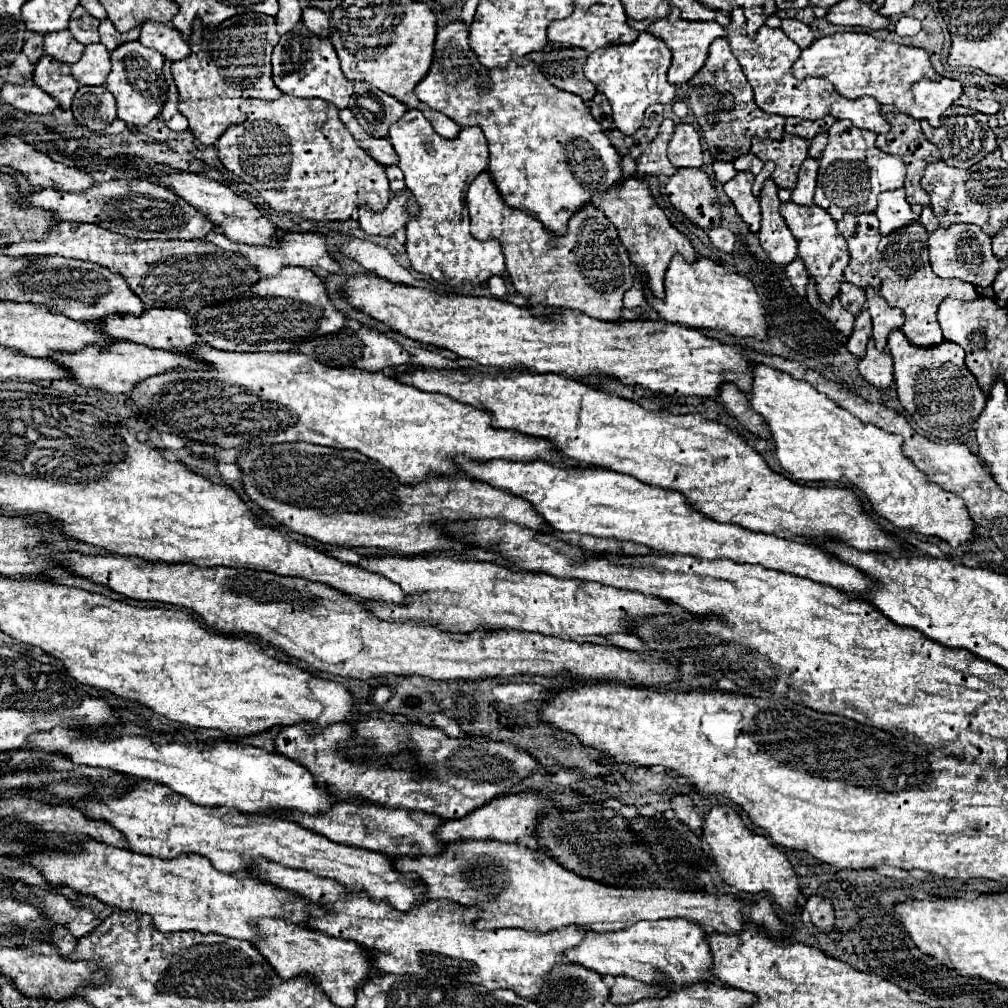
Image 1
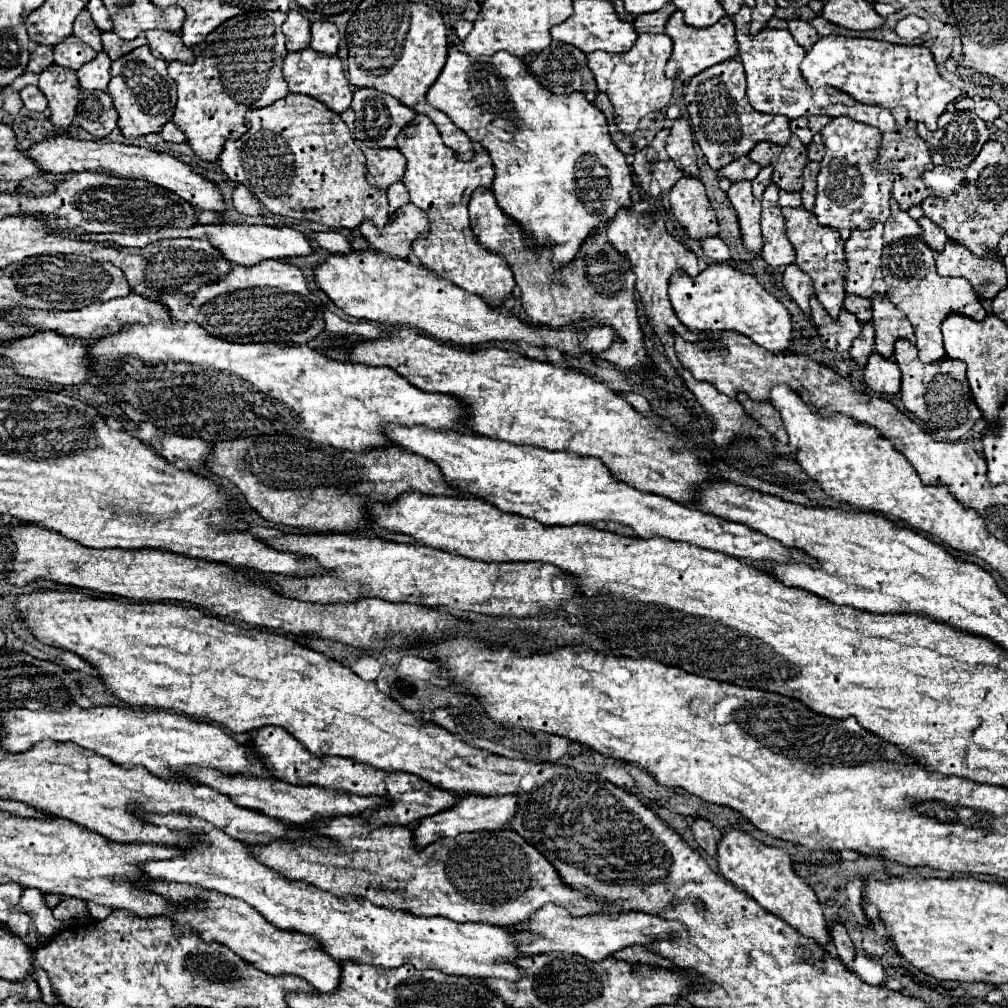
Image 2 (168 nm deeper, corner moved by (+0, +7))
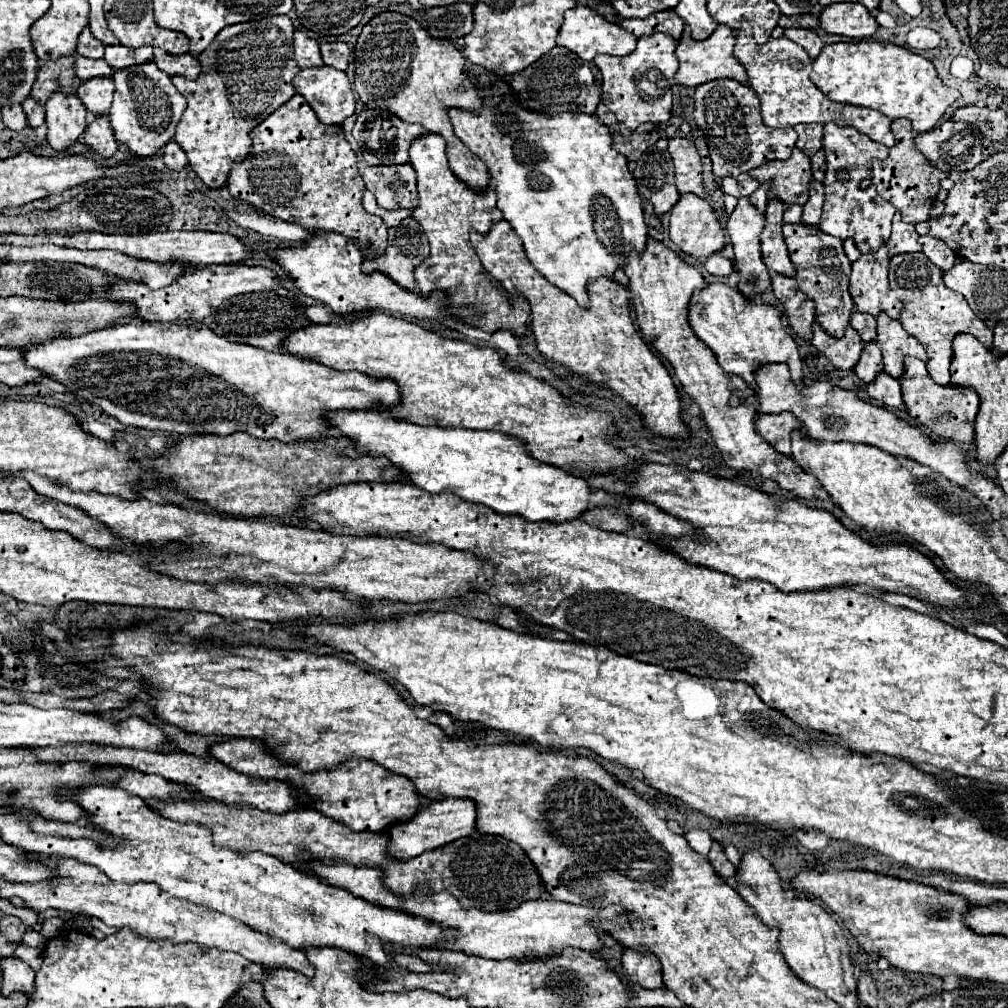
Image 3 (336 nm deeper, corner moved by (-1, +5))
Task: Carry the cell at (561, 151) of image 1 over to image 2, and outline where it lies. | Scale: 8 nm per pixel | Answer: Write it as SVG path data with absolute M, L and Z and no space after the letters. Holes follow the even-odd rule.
M450 47L446 67L428 91L428 103L446 113L458 129L488 151L496 169L492 183L496 203L520 225L526 235L526 247L552 249L554 269L562 269L566 263L574 261L584 237L602 231L620 209L632 205L632 169L626 163L626 155L612 143L602 111L596 105L590 105L582 93L550 93L536 81L536 77L532 77L532 73L528 73L518 57L496 53L490 71L490 63L480 63L458 47Z

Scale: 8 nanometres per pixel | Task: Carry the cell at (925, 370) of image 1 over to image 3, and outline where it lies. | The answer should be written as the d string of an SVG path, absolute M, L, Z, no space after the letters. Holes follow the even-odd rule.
M905 357L905 371L901 377L903 401L909 417L913 417L919 425L931 429L933 435L955 441L955 443L971 443L975 437L975 417L979 411L979 395L971 387L961 385L939 385L931 379L925 369L925 363L917 357Z

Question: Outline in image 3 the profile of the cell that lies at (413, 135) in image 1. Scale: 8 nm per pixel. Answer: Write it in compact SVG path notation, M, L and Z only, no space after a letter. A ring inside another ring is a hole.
M435 133L419 135L417 139L413 139L413 143L409 147L409 161L417 171L417 193L419 193L419 199L417 199L419 203L411 215L425 231L429 245L431 245L431 255L419 267L415 267L417 289L423 295L427 295L429 291L435 291L435 289L445 291L449 295L449 307L453 309L453 315L457 315L459 319L465 319L469 325L475 325L483 331L509 329L509 331L513 331L513 335L523 335L525 325L529 323L529 313L531 313L529 303L523 297L519 299L519 297L513 297L507 291L503 291L503 287L483 269L477 253L473 251L473 247L469 243L469 229L487 233L487 229L491 227L491 211L497 201L493 187L487 187L485 191L475 191L469 185L465 185L461 179L457 179L447 165L445 139L441 139Z

